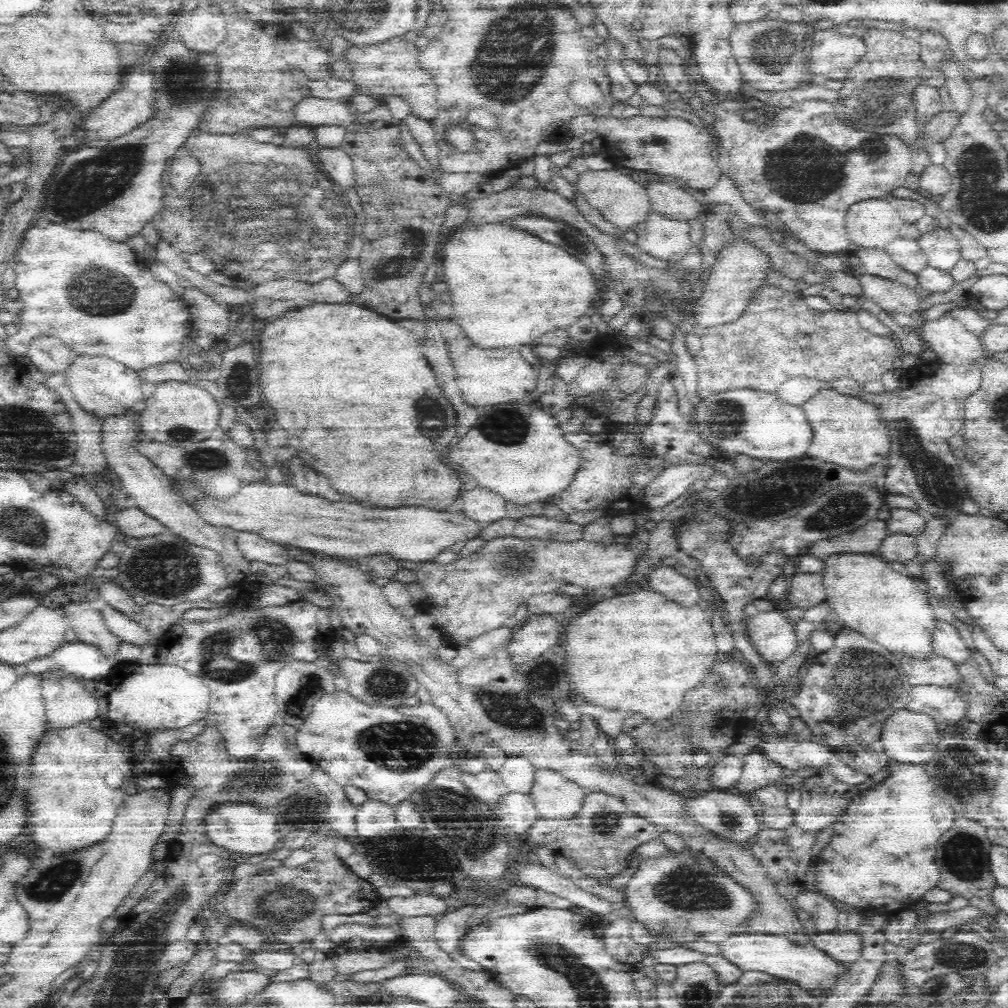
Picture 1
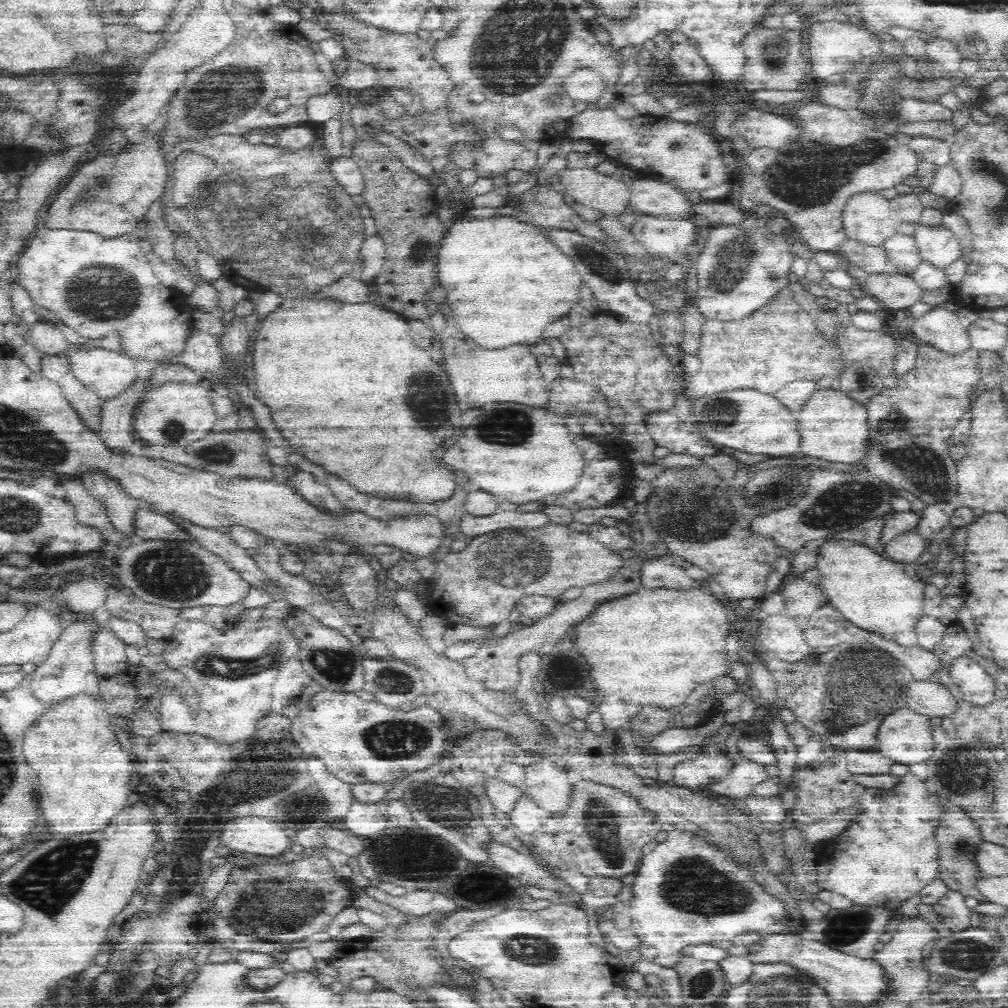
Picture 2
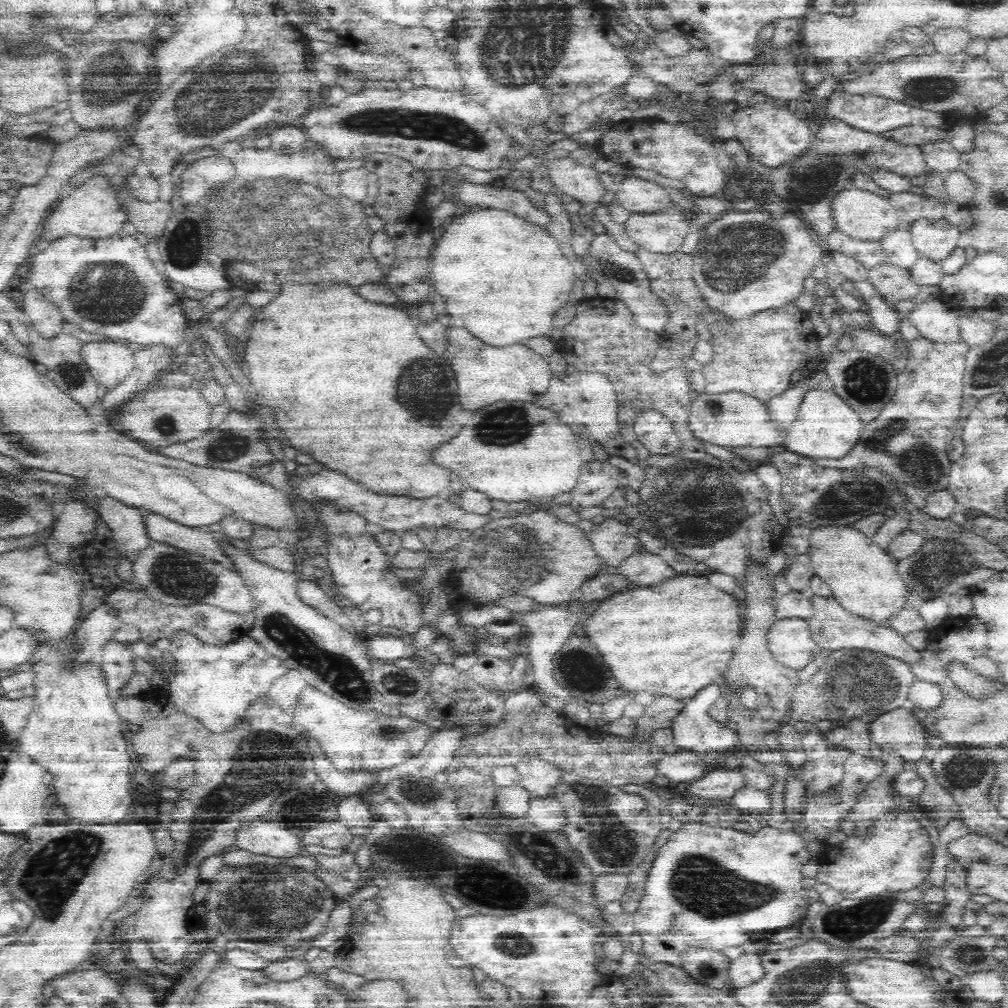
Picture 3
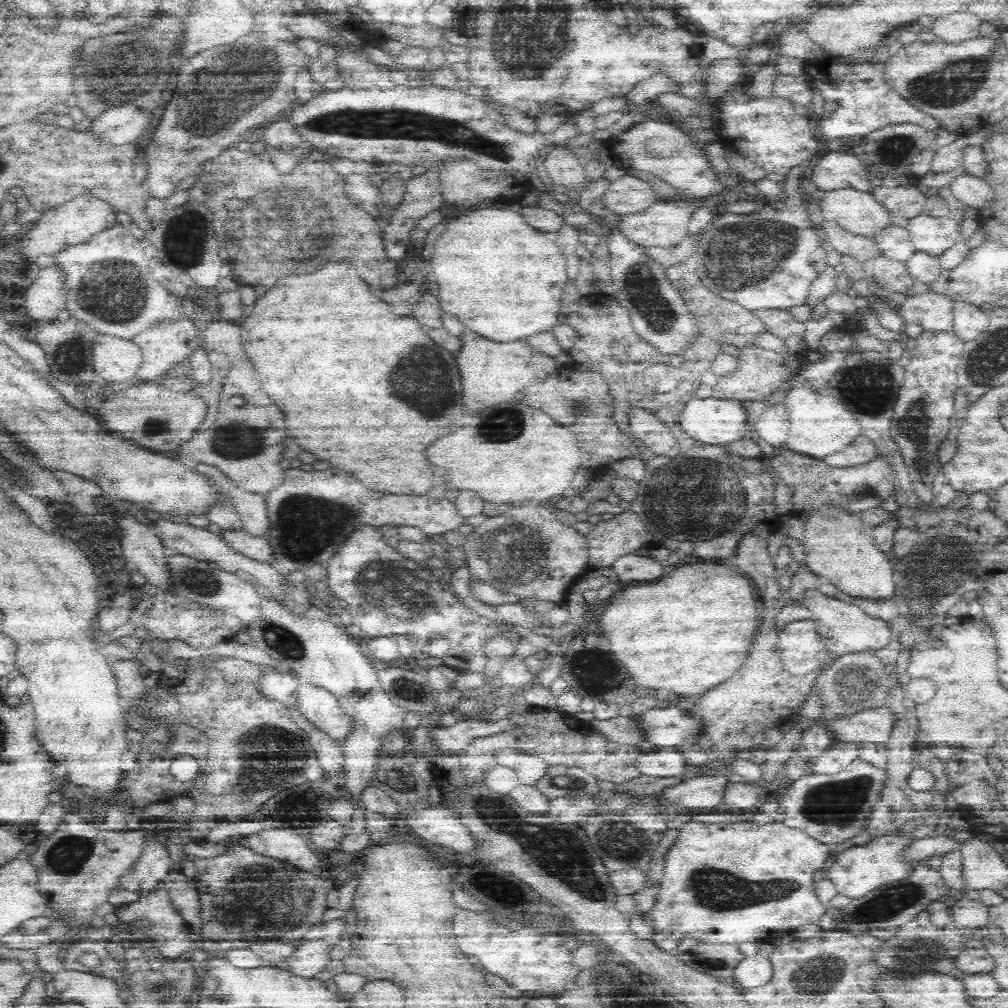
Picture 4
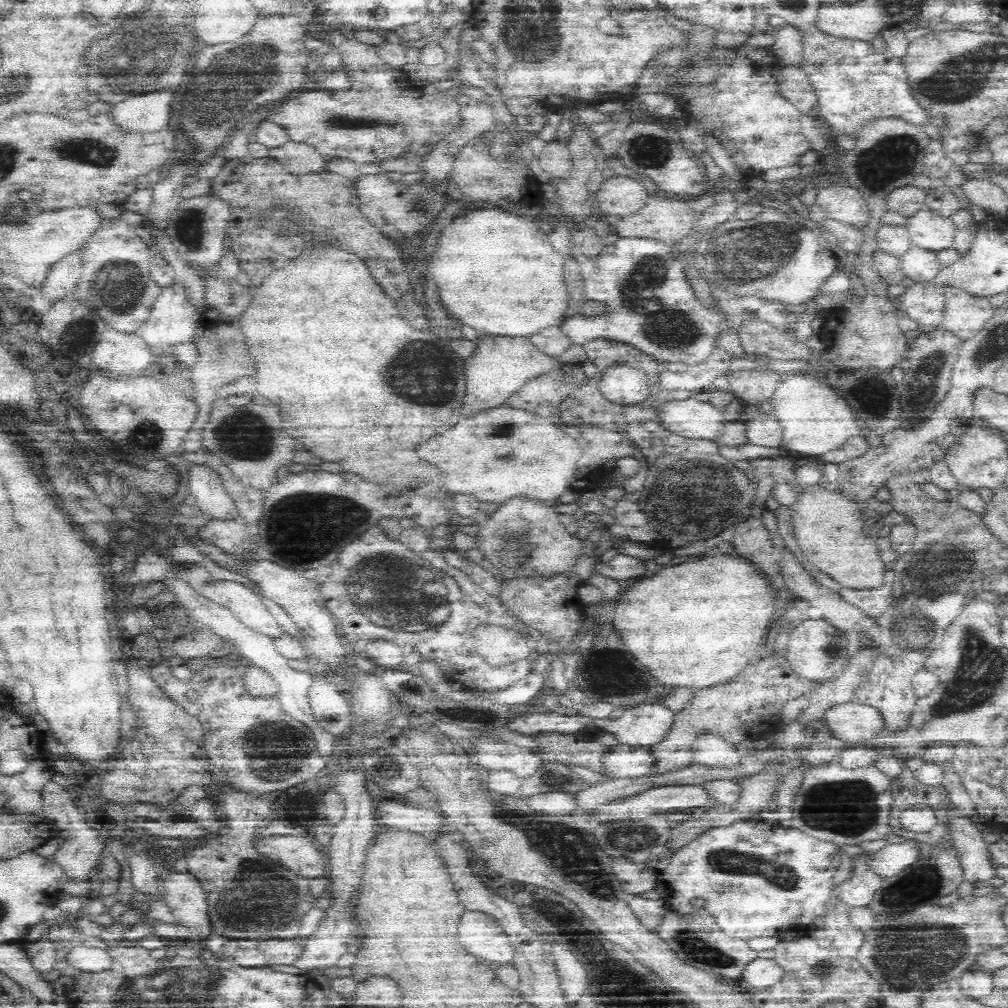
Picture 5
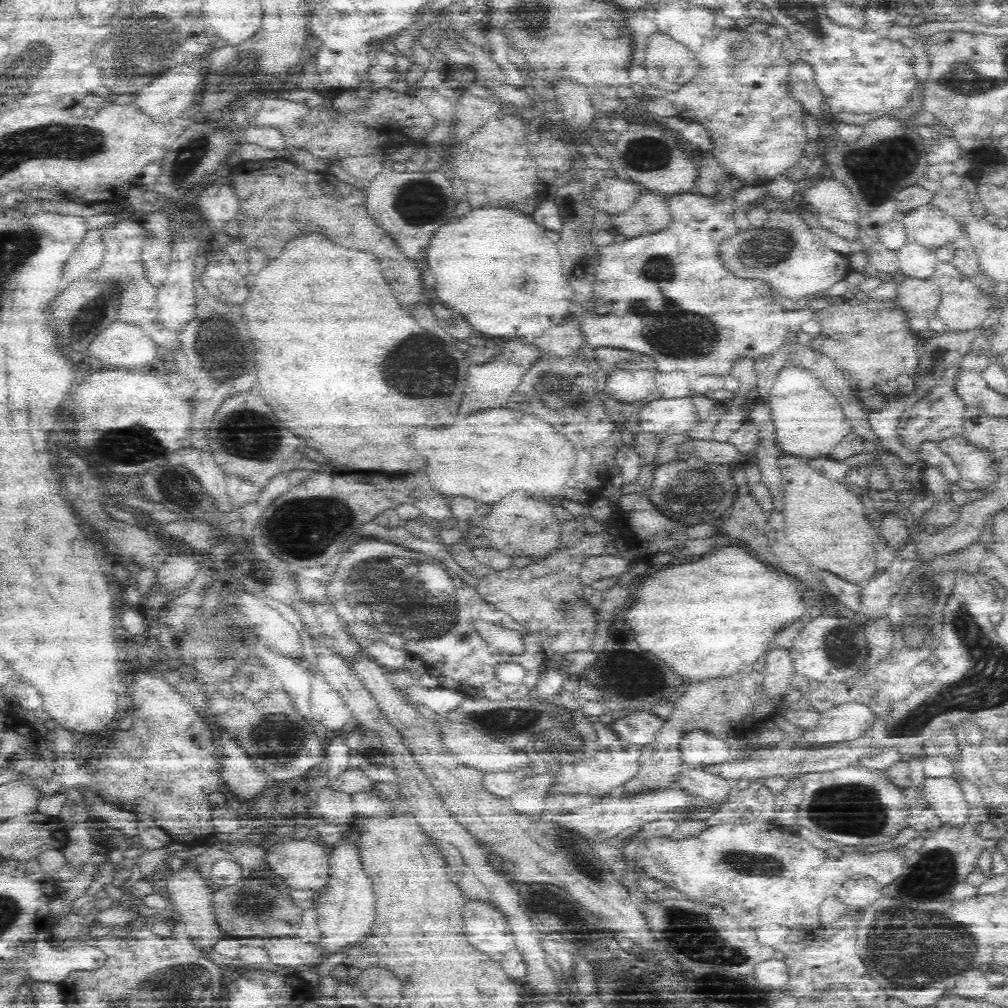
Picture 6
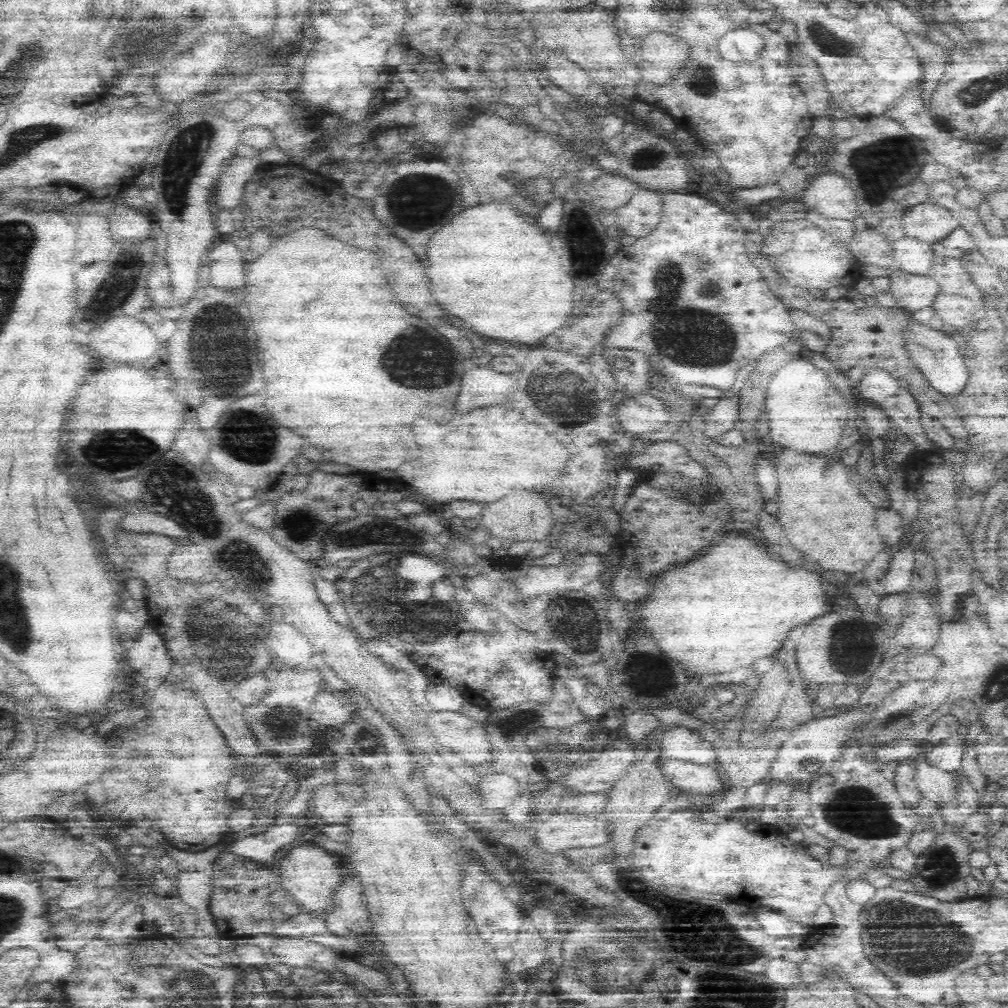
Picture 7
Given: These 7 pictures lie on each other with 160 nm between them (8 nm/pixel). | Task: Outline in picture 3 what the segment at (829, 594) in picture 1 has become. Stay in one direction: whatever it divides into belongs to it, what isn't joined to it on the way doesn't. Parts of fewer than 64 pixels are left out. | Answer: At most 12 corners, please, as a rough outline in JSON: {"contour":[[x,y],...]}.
{"contour":[[854,525],[813,529],[813,572],[847,612],[906,608],[897,561]]}

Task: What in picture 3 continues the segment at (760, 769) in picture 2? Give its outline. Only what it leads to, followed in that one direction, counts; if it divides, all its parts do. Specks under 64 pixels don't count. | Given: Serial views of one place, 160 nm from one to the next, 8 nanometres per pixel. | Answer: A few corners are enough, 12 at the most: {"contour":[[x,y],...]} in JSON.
{"contour":[[738,769],[713,770],[692,781],[687,794],[720,802],[745,785]]}

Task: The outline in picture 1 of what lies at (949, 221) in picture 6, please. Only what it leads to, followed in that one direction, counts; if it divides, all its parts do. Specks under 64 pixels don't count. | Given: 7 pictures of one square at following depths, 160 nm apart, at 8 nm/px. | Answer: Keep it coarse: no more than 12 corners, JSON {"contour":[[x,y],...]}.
{"contour":[[949,229],[924,231],[917,240],[927,265],[949,272],[962,258]]}

